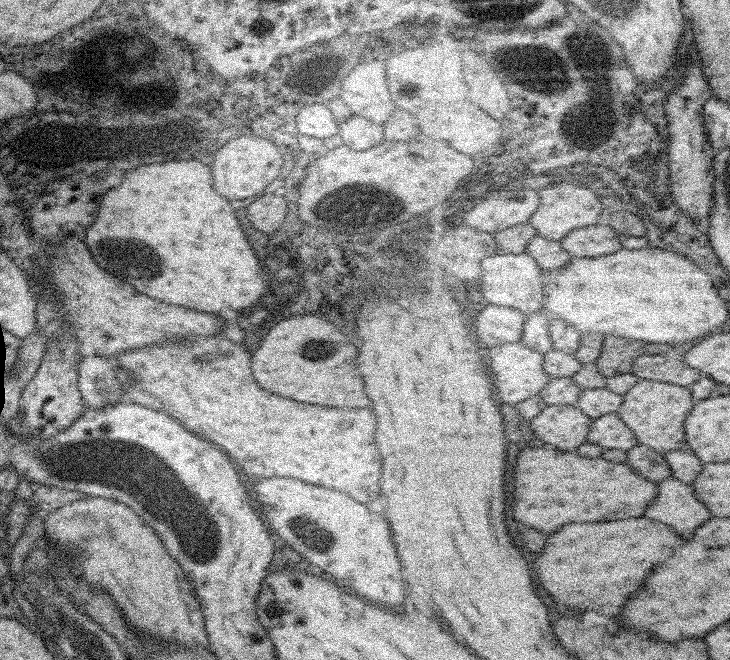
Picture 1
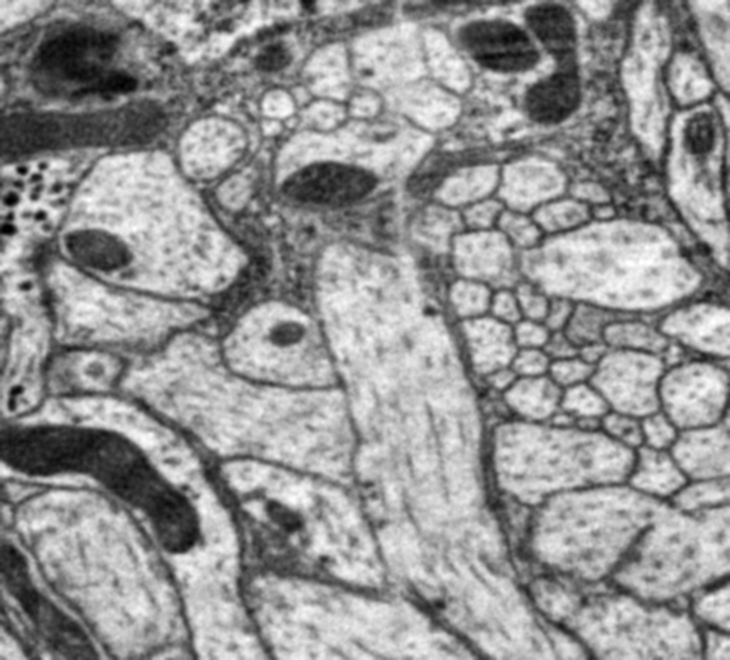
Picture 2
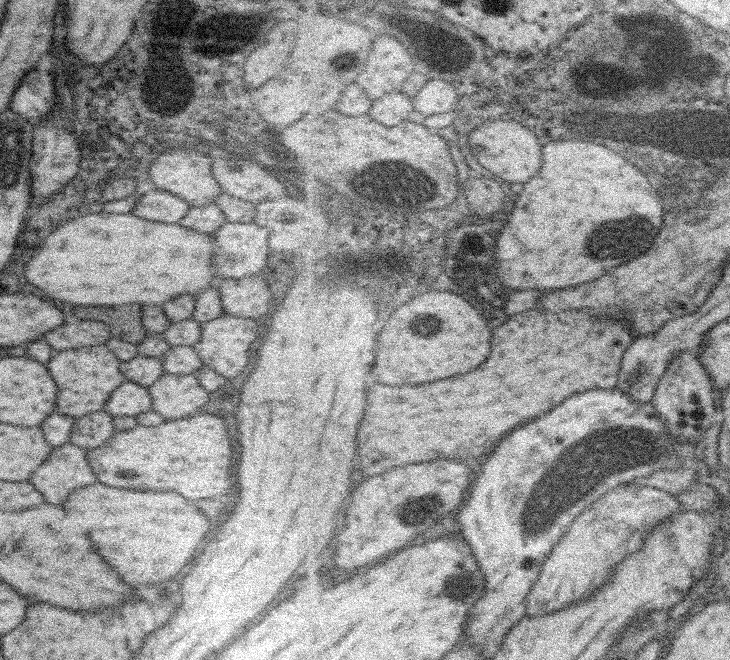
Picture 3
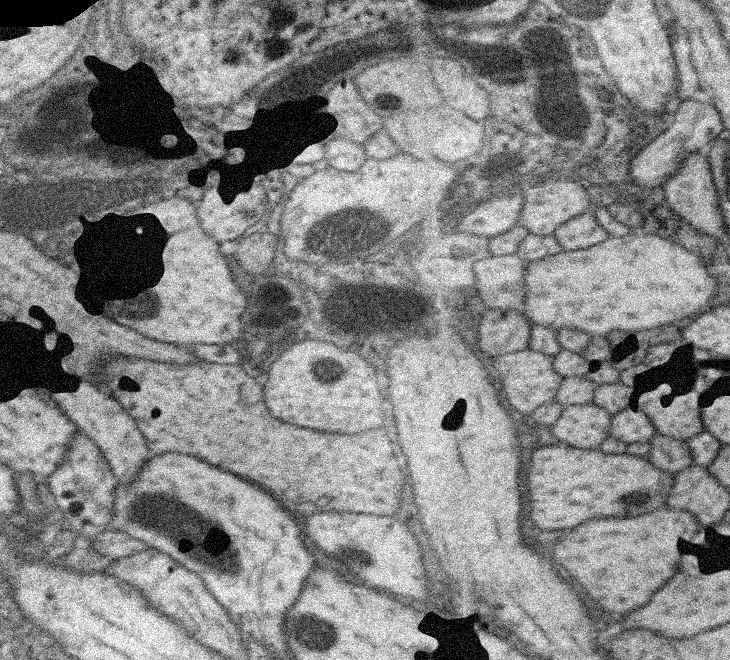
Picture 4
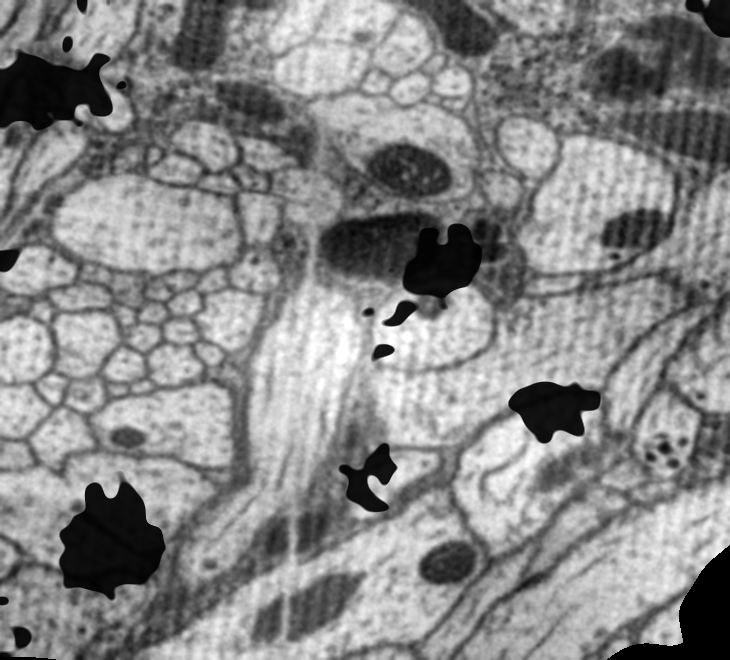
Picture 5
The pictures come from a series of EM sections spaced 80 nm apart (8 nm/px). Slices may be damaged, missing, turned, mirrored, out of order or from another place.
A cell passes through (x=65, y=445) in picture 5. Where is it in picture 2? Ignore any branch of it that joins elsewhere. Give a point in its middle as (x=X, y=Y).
(x=659, y=474)

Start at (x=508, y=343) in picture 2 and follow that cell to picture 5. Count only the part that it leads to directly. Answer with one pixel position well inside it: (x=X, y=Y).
(x=228, y=318)

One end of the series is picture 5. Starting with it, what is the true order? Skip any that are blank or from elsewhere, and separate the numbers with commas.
5, 4, 3, 1, 2

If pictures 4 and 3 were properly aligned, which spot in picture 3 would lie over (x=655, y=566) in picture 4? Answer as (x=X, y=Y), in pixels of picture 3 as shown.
(x=117, y=544)

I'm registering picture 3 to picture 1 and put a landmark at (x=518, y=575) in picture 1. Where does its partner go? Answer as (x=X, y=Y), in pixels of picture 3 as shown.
(x=215, y=543)

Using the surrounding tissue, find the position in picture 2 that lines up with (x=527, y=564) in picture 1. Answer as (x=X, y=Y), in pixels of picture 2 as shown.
(x=503, y=538)

